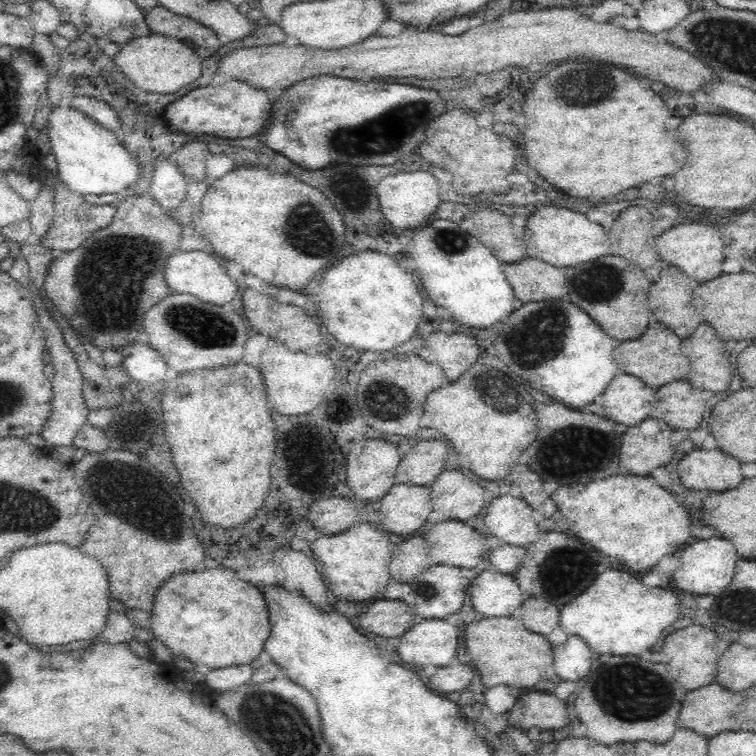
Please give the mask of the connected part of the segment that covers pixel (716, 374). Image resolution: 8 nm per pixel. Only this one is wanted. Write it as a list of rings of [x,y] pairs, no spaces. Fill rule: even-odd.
[[[703,322],[692,336],[681,339],[681,351],[689,360],[686,381],[696,389],[711,394],[722,392],[731,386],[735,369],[727,347],[716,330]]]

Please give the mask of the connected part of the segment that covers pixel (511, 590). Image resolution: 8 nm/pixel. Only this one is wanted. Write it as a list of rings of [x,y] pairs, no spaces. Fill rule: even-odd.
[[[493,569],[478,574],[469,592],[473,608],[485,618],[513,616],[527,597],[512,574],[500,574]]]

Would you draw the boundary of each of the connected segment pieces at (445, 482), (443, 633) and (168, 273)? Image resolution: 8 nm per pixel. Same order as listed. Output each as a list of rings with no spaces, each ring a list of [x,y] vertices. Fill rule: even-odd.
[[[446,470],[436,476],[430,485],[434,508],[444,512],[448,520],[468,520],[482,512],[484,490],[476,482],[468,480],[460,470]]]
[[[436,618],[430,619],[418,619],[414,622],[411,627],[400,637],[399,646],[397,646],[397,653],[399,654],[402,662],[405,666],[410,665],[411,667],[416,664],[416,666],[426,666],[427,664],[432,664],[432,666],[444,667],[456,662],[456,648],[458,646],[458,628],[452,626],[448,623],[447,619],[438,620]]]
[[[177,250],[168,258],[164,275],[169,290],[174,294],[193,294],[202,302],[223,306],[238,295],[238,286],[226,273],[226,268],[215,257],[202,250]]]

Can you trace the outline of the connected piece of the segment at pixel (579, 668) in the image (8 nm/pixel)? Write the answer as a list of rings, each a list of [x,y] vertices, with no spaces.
[[[568,635],[563,644],[553,648],[554,668],[562,680],[580,680],[590,674],[592,650],[576,635]]]

